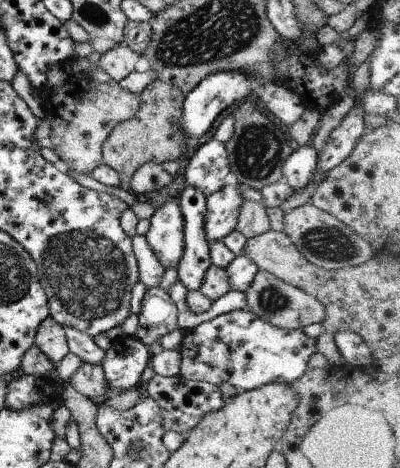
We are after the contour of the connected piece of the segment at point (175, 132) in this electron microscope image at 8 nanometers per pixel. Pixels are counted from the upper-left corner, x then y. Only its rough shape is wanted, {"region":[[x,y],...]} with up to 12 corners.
{"region":[[161,80],[102,145],[130,180],[143,164],[185,159],[185,94]]}

